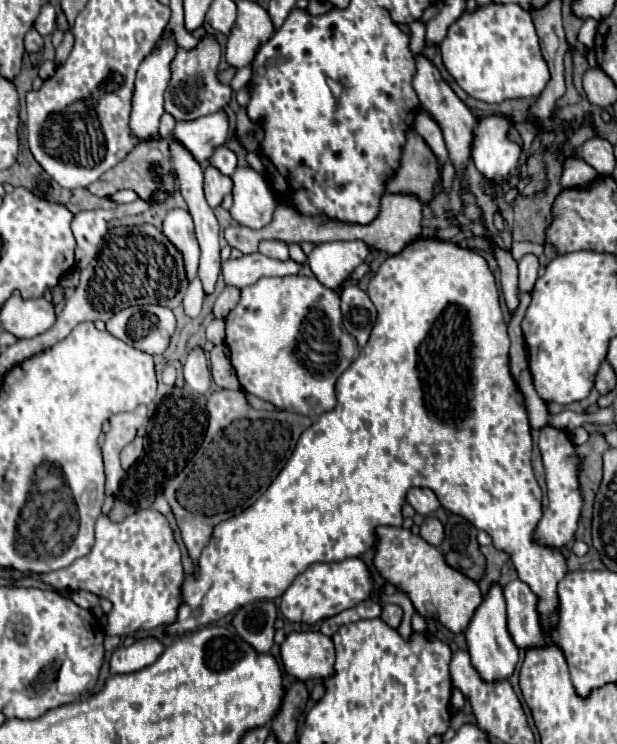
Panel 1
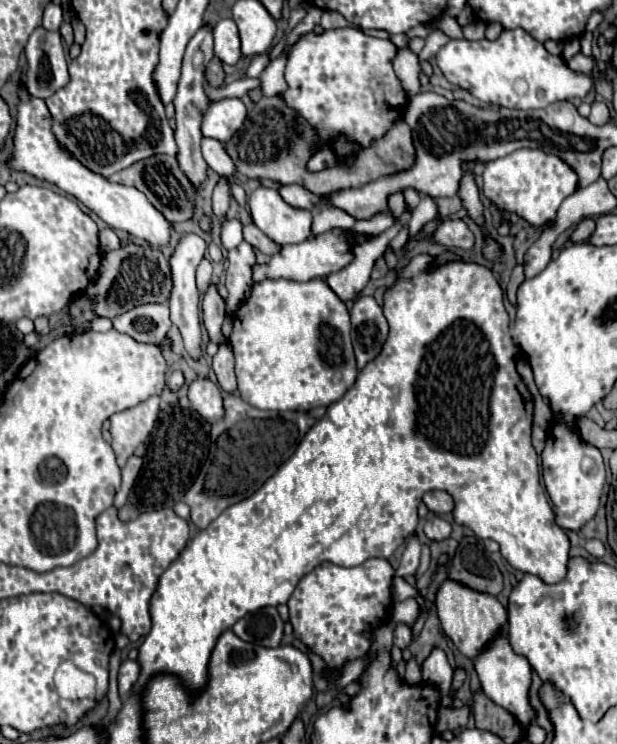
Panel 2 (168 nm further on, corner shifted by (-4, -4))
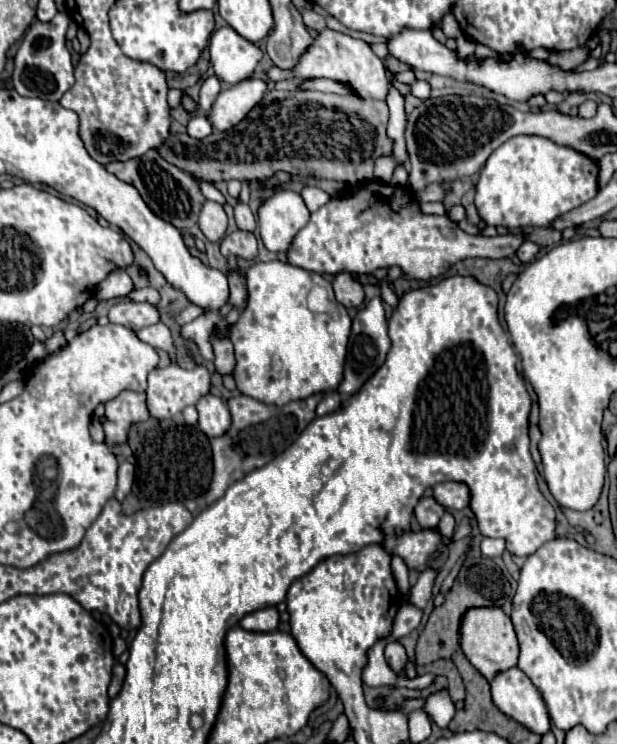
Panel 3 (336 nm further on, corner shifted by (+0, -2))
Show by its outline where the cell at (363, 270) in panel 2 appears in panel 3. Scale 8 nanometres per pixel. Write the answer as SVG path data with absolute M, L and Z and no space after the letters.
M341 272L335 276L333 290L335 290L337 302L341 302L345 308L359 308L365 302L363 286L357 280L353 280L353 276L347 272Z

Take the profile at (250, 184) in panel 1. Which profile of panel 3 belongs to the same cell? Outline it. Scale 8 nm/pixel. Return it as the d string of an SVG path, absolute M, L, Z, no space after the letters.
M279 190L259 208L261 238L271 252L287 252L297 232L309 222L303 198L291 190Z

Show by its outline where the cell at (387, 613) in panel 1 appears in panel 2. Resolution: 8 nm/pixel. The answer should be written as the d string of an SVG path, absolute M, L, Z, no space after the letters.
M399 622L397 626L395 626L395 630L393 630L393 642L395 642L395 646L399 646L399 648L407 648L409 646L409 642L411 642L411 628L407 626L407 624L403 624L403 622Z

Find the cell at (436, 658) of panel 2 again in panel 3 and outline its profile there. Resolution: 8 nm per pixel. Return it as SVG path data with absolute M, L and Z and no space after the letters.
M447 690L429 696L425 702L425 712L433 718L439 728L447 728L451 718L455 716L455 704L451 702Z

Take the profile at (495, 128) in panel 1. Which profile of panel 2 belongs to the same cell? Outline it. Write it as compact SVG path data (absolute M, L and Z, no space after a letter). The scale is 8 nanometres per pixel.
M529 148L491 160L485 164L483 170L483 194L493 200L501 210L517 212L533 226L541 226L551 220L563 198L575 192L575 186L577 174L563 160Z

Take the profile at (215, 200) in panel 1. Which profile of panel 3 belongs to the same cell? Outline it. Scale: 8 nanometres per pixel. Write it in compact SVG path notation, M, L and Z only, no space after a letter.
M205 202L199 214L199 228L209 242L221 242L227 230L227 214L221 204Z

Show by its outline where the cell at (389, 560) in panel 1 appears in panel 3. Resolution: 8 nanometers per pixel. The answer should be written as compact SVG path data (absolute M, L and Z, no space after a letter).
M473 608L461 620L461 648L469 662L491 682L499 672L517 666L519 642L513 624L501 608Z

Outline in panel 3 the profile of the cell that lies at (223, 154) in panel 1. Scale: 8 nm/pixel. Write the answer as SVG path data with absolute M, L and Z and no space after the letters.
M197 114L195 118L189 120L187 124L187 134L191 138L205 138L211 134L211 122L203 116L203 114Z

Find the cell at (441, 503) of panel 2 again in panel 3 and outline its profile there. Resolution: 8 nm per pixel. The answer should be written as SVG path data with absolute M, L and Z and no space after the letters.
M441 482L433 486L435 500L449 510L463 510L469 506L469 488L463 482Z

